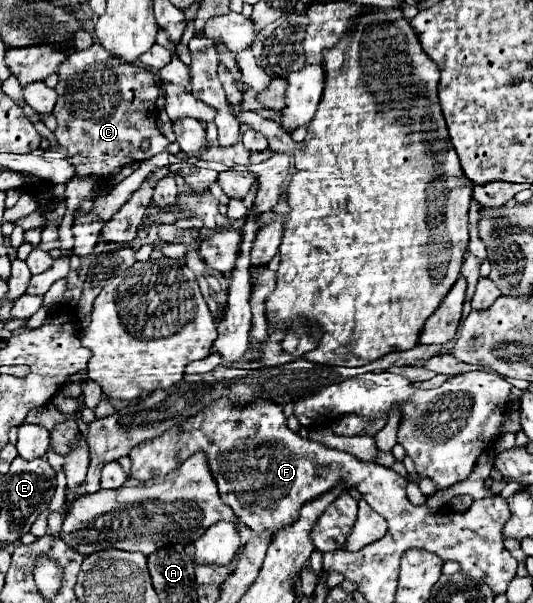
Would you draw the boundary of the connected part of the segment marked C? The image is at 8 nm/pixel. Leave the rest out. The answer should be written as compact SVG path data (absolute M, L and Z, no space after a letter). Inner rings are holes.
M92 44L86 50L74 50L70 58L58 68L58 102L54 106L54 116L58 120L58 128L54 132L56 140L68 150L68 160L76 170L78 178L96 178L112 182L120 170L130 162L142 162L154 156L157 152L163 152L168 148L170 142L160 134L156 126L156 96L158 96L158 84L154 82L154 74L142 66L132 66L126 62L118 62L118 58L110 58L102 46ZM142 92L148 94L148 102L144 102ZM148 138L151 147L141 150L141 142Z

